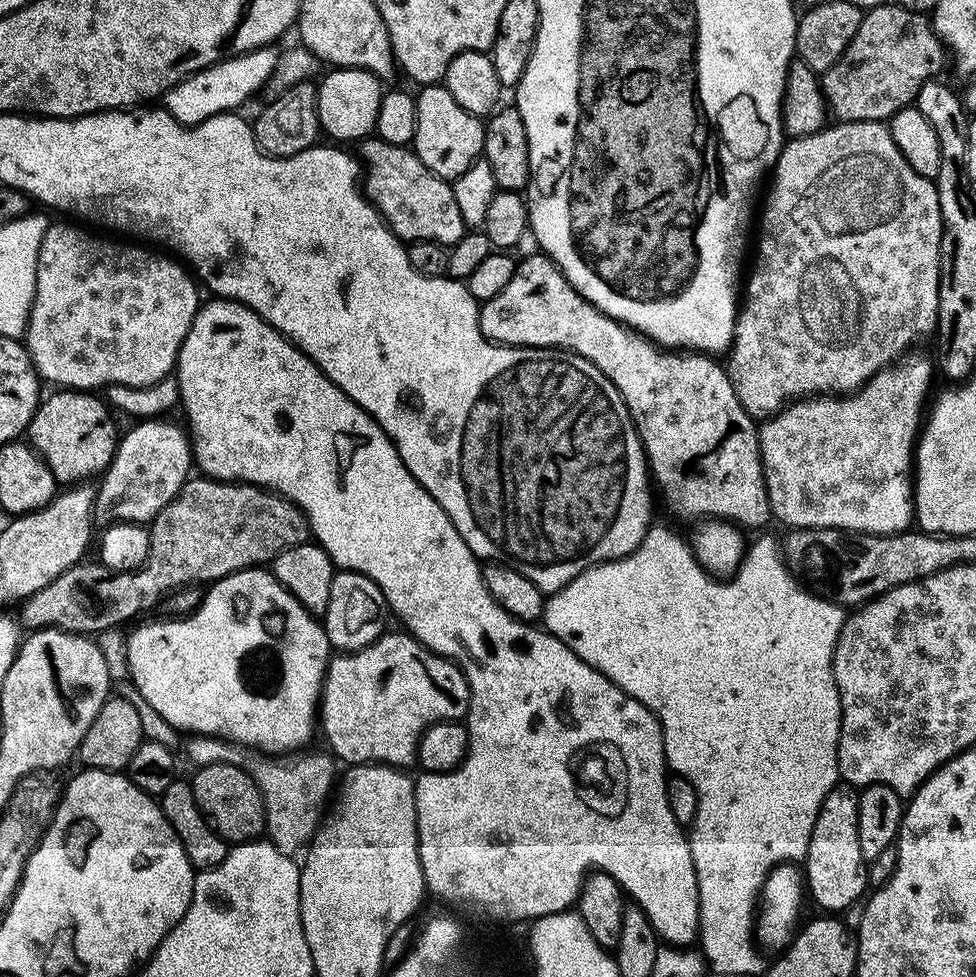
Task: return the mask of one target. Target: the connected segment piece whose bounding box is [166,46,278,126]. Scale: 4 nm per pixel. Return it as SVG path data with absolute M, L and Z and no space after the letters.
M275 47L259 48L253 52L243 52L241 56L229 55L220 61L219 64L212 64L208 68L203 68L201 72L196 72L193 76L188 76L180 84L176 84L166 94L166 111L172 115L180 124L191 126L201 124L206 118L217 116L220 112L230 112L240 110L240 107L251 98L255 92L259 93L264 84L270 78L270 74L276 65L278 55Z

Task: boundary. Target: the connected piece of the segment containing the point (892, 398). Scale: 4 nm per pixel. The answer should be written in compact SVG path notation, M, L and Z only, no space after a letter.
M912 356L901 359L899 362L884 368L882 371L877 372L875 376L872 376L867 380L862 388L859 388L856 392L851 394L836 395L836 394L821 394L819 396L810 396L807 398L801 398L795 402L789 403L787 406L780 409L775 416L763 421L759 425L758 431L760 433L760 457L762 458L762 466L764 467L764 481L766 482L766 490L768 491L768 497L770 498L770 506L772 507L772 516L775 519L780 519L782 523L788 524L789 529L794 528L838 528L845 532L867 532L869 536L892 536L896 532L906 532L913 527L914 524L914 457L916 455L916 442L920 435L922 427L922 421L926 416L926 405L930 400L930 393L932 388L932 372L934 376L934 364L931 359L928 360L924 356Z

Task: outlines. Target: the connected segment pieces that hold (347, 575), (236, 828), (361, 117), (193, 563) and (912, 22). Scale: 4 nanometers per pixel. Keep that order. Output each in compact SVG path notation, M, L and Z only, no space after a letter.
M337 571L334 582L330 586L330 606L322 617L324 633L328 635L329 645L347 654L357 652L367 644L373 644L386 631L384 612L386 616L384 595L374 581L366 578L361 572Z
M229 764L202 766L191 773L190 783L194 790L194 802L208 824L235 846L257 839L266 828L266 805L260 787L247 770Z
M336 68L329 72L332 73L325 75L316 89L317 118L323 135L333 136L336 142L360 142L371 137L376 130L378 106L385 94L385 89L380 88L381 77L364 68Z
M189 479L180 489L180 493L150 521L150 550L139 568L133 568L130 572L112 572L99 562L75 564L70 570L58 574L58 578L54 578L50 586L42 586L42 590L23 601L21 608L24 609L18 612L23 627L28 630L60 628L63 632L81 634L108 632L127 620L135 621L139 612L154 607L160 599L161 603L182 588L204 586L220 580L223 576L229 576L231 572L241 572L244 568L271 565L273 558L282 554L282 550L309 543L310 529L303 510L285 496L269 492L267 488L259 488L256 484L241 484L234 480L199 479Z
M882 2L867 9L861 15L860 25L854 38L840 55L840 61L830 66L820 77L820 88L824 91L824 103L829 113L837 121L854 122L891 121L896 112L909 107L915 101L920 87L927 80L939 77L940 63L946 57L946 49L940 43L940 37L932 29L929 17L912 8L903 8L899 2Z

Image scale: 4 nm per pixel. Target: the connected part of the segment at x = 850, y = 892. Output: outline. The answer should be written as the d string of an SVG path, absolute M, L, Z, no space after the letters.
M838 782L822 798L822 806L818 810L818 818L814 822L814 830L810 834L810 846L806 850L802 861L802 876L806 881L806 892L809 897L816 899L820 908L825 908L825 913L840 914L843 908L848 908L864 892L864 867L866 861L862 854L862 846L858 842L858 802L860 792L853 784Z

